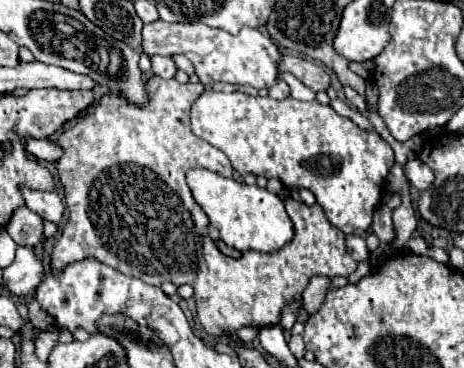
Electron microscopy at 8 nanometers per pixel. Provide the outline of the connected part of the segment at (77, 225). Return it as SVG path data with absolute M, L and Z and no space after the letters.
M150 76L146 80L146 88L146 106L128 104L120 94L108 94L56 136L56 144L62 148L62 156L54 162L56 176L62 184L70 218L50 254L50 272L54 276L60 276L72 262L96 258L118 272L140 278L152 286L160 286L162 282L172 282L176 286L190 284L196 294L196 316L200 326L210 336L232 336L242 326L276 326L280 322L282 308L290 300L302 302L302 292L314 274L334 278L350 276L356 270L356 260L348 254L344 244L344 232L328 222L322 206L306 206L290 196L284 200L284 206L294 224L294 238L286 246L266 254L246 250L238 260L224 256L208 236L208 216L196 204L186 184L186 172L190 168L208 168L222 176L232 176L232 164L226 154L206 144L190 130L188 112L204 86L200 82L180 84L174 78L162 80L160 76Z

